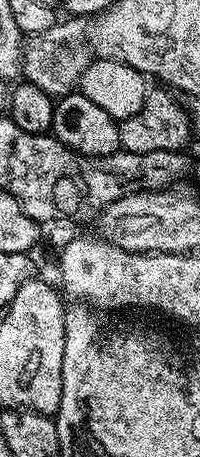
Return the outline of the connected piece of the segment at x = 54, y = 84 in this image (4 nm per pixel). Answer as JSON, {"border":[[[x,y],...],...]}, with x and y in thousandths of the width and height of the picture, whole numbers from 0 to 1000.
{"border":[[[410,39],[330,42],[350,44],[295,42],[240,66],[200,66],[200,74],[175,79],[130,79],[110,109],[110,160],[125,173],[200,188],[200,197],[260,214],[340,210],[375,199],[410,182],[435,144],[460,138],[435,46]]]}

